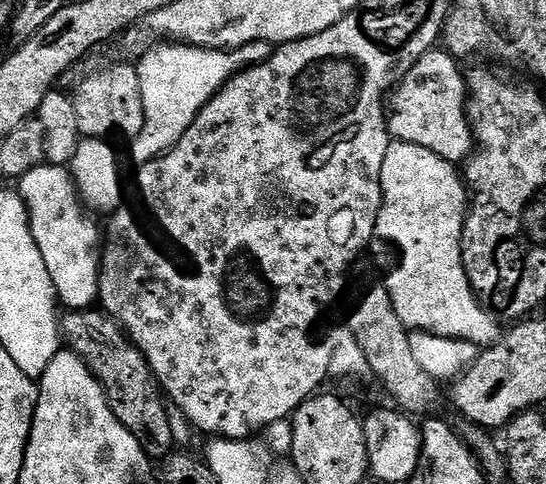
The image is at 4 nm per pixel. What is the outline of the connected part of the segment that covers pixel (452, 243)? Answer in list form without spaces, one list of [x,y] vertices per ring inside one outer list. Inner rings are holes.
[[[393,141],[387,147],[387,159],[383,159],[383,171],[381,172],[381,210],[377,216],[377,232],[375,234],[375,249],[378,249],[385,258],[381,265],[386,269],[383,283],[391,295],[391,303],[395,303],[395,315],[403,319],[406,329],[418,333],[430,333],[436,337],[446,337],[456,341],[466,341],[478,347],[488,347],[501,340],[503,336],[502,322],[482,302],[477,300],[477,294],[473,292],[471,283],[465,274],[463,259],[461,258],[461,236],[467,216],[467,186],[459,172],[458,166],[451,161],[445,161],[439,155],[427,151],[427,147],[419,147],[415,143],[403,143]]]

